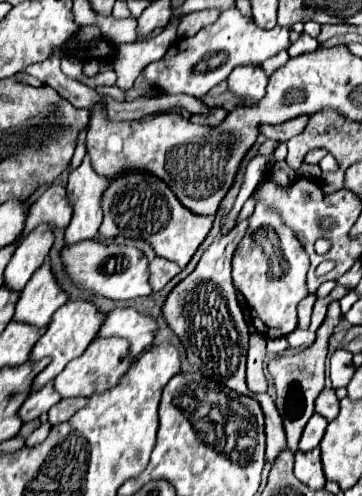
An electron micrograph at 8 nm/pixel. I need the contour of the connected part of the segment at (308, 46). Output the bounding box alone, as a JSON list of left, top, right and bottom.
[288,33,317,58]

